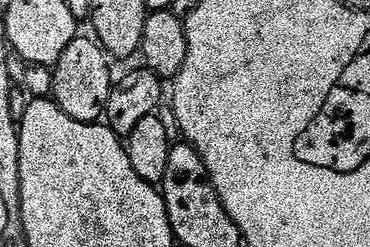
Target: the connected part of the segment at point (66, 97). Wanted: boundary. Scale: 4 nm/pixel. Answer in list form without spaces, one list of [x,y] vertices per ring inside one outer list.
[[[78,34],[63,50],[59,62],[52,65],[53,93],[52,99],[61,107],[63,114],[75,118],[84,124],[96,124],[104,117],[105,107],[115,83],[115,75],[109,69],[110,57],[96,39]]]

